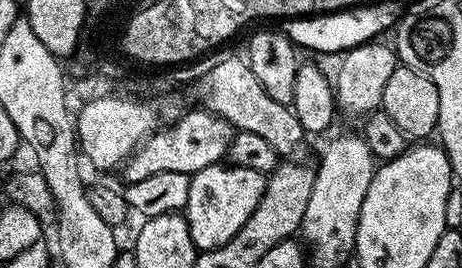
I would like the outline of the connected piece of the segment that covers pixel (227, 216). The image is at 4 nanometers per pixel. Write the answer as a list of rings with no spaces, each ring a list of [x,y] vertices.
[[[229,162],[204,166],[204,170],[193,173],[188,186],[188,202],[184,209],[184,215],[188,222],[188,230],[192,234],[192,242],[198,252],[207,252],[213,248],[224,246],[228,238],[232,238],[252,218],[252,210],[260,206],[260,198],[266,189],[266,176],[256,170],[244,170],[240,166]]]

